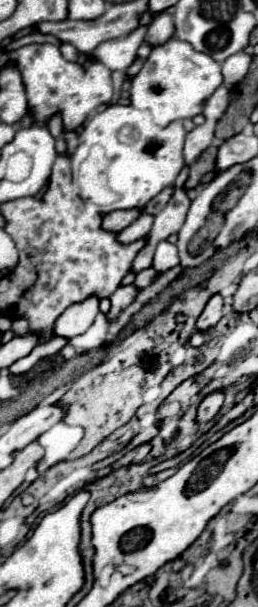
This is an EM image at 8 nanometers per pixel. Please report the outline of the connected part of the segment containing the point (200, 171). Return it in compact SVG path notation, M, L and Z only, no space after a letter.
M211 145L209 149L205 149L205 151L199 155L199 159L197 159L197 161L191 165L191 169L189 169L189 177L187 177L185 185L183 185L185 191L195 189L195 187L199 185L199 181L201 181L209 171L213 171L213 167L215 167L215 155L217 155L217 147L215 147L215 145Z

